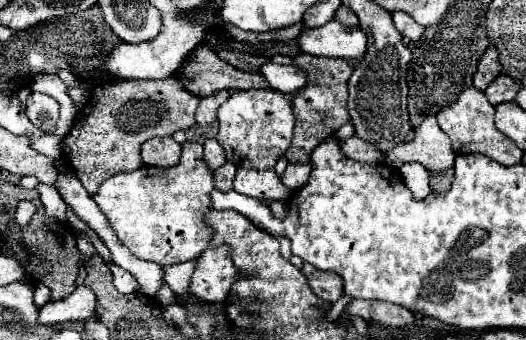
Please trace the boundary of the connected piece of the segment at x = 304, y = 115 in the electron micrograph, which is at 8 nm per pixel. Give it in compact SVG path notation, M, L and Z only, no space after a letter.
M297 54L293 58L293 64L307 70L309 82L303 90L293 94L295 132L293 132L293 142L289 150L285 152L285 158L289 162L309 162L311 150L325 138L333 136L341 124L351 120L349 110L347 110L347 78L351 76L353 66L345 60L315 58L311 54Z

